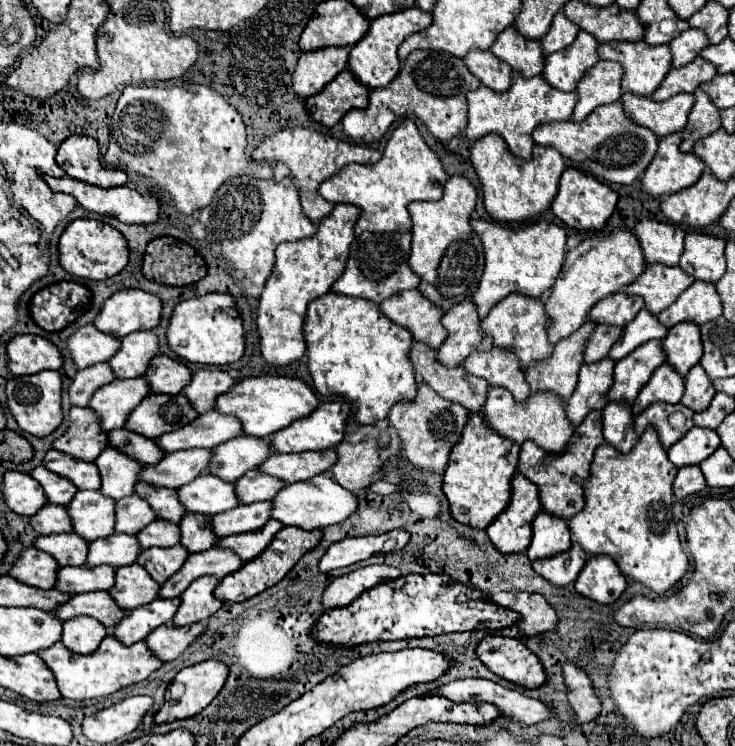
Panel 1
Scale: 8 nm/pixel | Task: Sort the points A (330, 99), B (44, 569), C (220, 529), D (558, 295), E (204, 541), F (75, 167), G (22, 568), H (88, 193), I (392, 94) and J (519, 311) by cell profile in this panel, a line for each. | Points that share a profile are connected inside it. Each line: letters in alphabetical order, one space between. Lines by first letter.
A
B G
C
D
E
F
H
I
J

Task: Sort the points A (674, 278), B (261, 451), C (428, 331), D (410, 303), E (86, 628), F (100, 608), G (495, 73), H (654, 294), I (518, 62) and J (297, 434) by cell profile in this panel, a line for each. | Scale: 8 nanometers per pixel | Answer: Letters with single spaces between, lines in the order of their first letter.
A H
B
C D
E
F
G
I
J

